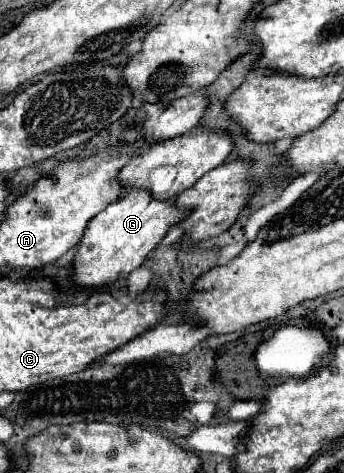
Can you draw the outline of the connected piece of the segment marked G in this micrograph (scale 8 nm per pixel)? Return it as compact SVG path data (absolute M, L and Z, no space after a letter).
M133 188L89 222L83 234L85 238L79 242L79 250L75 254L73 282L77 286L101 288L103 284L127 278L129 272L139 268L165 238L165 234L189 212L191 208L179 208L171 200L155 200L151 192L143 188Z

